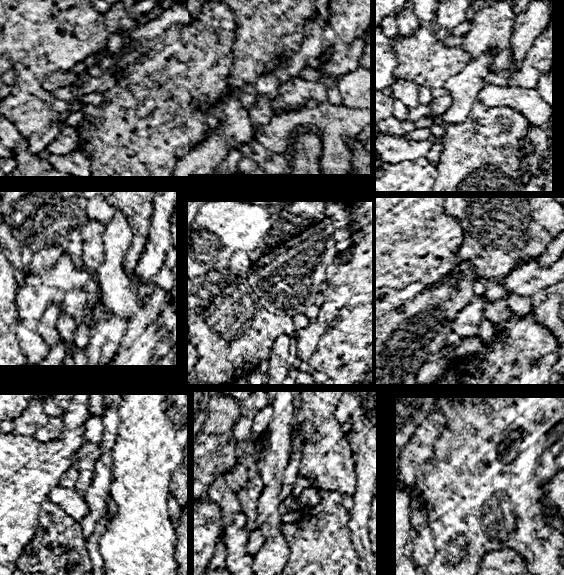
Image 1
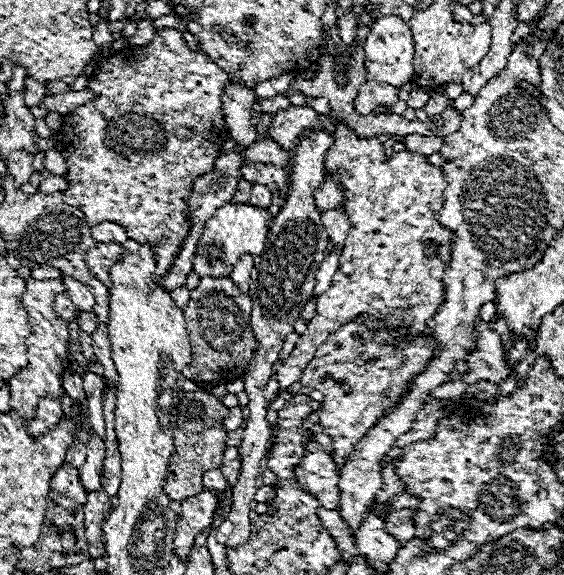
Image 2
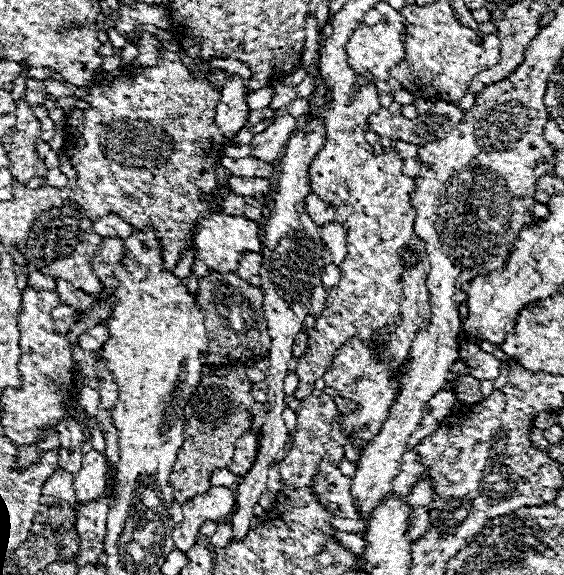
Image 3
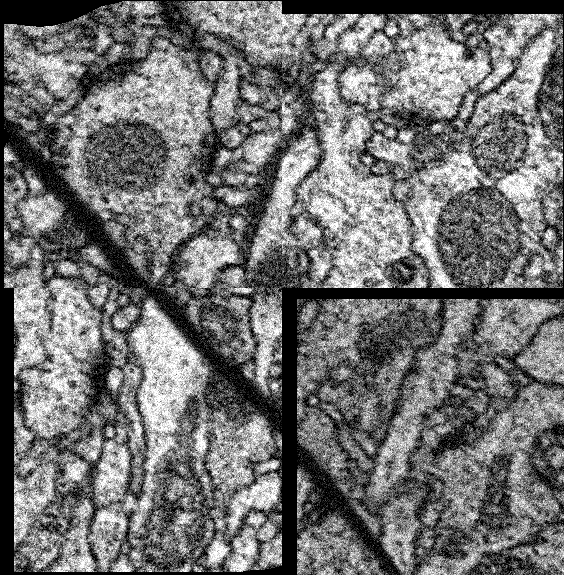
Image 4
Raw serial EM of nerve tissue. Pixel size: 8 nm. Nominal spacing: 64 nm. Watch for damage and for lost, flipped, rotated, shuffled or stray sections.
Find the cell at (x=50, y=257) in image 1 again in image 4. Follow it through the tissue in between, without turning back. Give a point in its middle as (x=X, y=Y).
(x=65, y=268)

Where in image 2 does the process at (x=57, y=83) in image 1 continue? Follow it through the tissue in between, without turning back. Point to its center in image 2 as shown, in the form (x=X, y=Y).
(x=34, y=93)

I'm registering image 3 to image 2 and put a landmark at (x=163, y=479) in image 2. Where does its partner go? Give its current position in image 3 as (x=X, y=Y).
(x=163, y=474)

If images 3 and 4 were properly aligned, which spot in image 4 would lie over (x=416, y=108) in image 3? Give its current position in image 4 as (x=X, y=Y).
(x=412, y=131)

